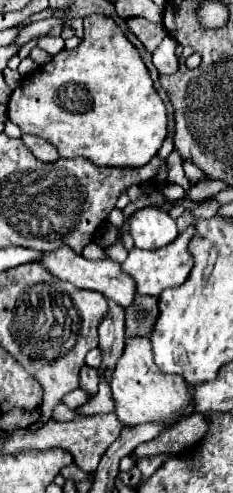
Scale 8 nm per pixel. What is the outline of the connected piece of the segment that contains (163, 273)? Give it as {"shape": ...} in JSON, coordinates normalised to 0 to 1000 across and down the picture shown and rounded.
{"shape":[[[798,462],[781,475],[764,475],[755,491],[730,491],[704,503],[678,503],[678,507],[592,507],[592,503],[567,503],[549,511],[549,523],[515,540],[584,572],[584,592],[678,604],[704,584],[773,580],[798,568],[798,560],[815,556],[824,540],[833,540],[824,519],[798,511],[798,499],[807,499],[815,483],[824,483],[824,467]]]}

